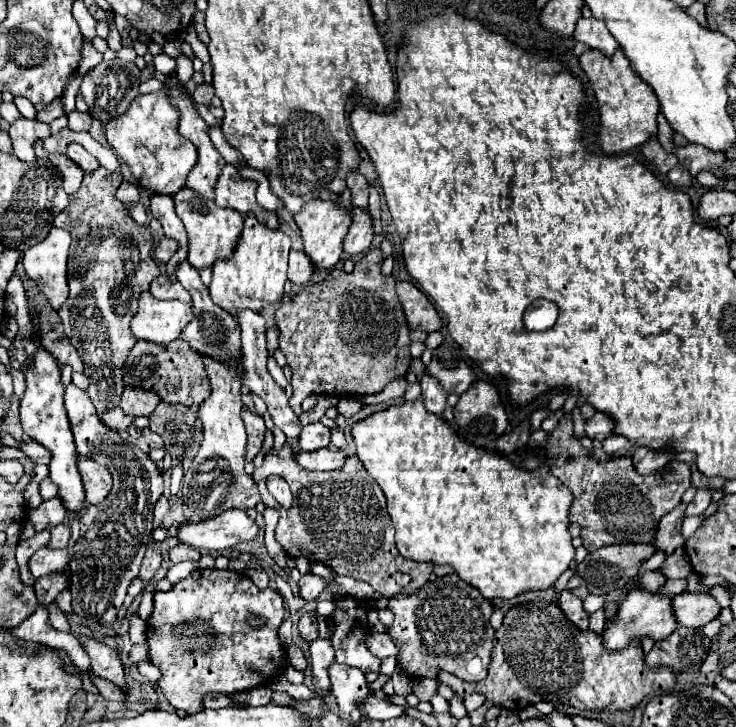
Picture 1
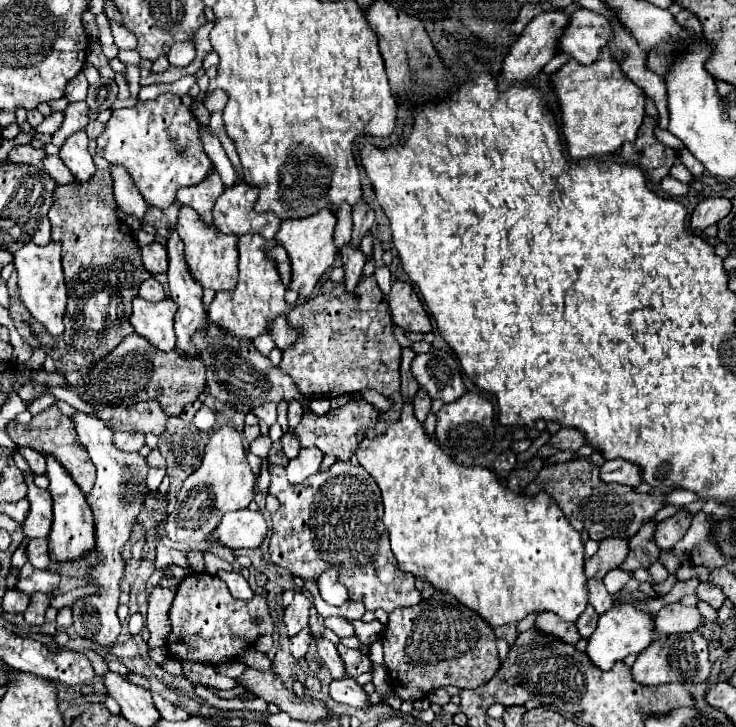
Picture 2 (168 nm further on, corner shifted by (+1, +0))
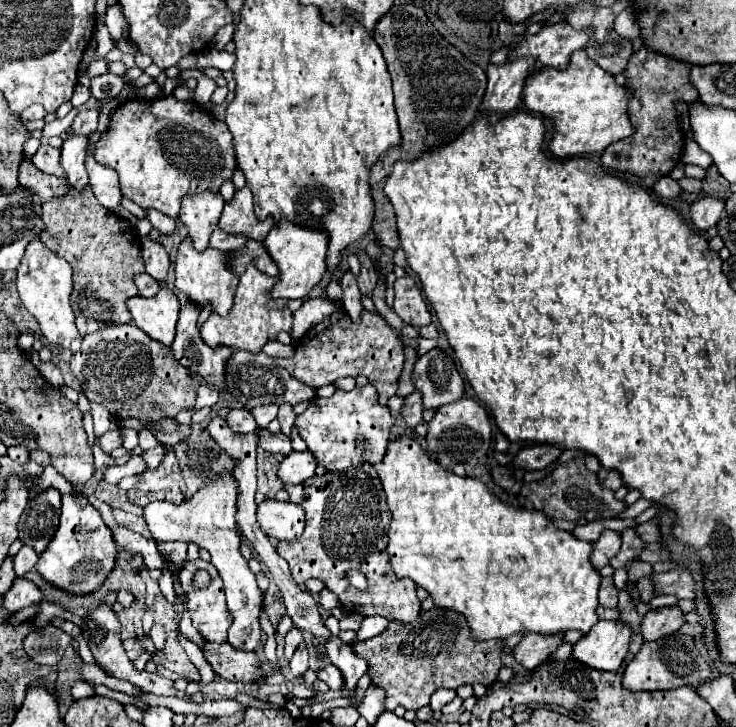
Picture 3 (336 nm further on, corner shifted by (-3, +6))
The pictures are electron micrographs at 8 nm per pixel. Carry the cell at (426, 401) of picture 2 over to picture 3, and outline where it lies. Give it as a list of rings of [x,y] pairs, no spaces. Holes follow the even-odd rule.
[[[411,393],[409,397],[405,397],[403,401],[403,409],[401,409],[401,415],[405,419],[405,423],[413,429],[417,423],[421,423],[421,415],[423,415],[423,407],[421,407],[421,397],[419,393]]]

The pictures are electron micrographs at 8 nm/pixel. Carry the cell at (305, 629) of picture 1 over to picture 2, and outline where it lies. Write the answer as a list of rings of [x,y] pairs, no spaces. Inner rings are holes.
[[[305,627],[303,631],[299,631],[295,637],[289,639],[291,641],[291,653],[295,659],[301,659],[305,653],[307,653],[307,647],[309,643],[313,641],[313,635],[311,635],[311,629]]]

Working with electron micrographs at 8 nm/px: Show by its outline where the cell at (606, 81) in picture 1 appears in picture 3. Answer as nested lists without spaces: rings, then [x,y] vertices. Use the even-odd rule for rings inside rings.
[[[585,49],[575,51],[569,59],[569,67],[559,71],[559,69],[537,69],[533,71],[523,87],[523,105],[527,111],[535,115],[543,115],[545,119],[551,121],[553,125],[553,137],[549,143],[549,151],[555,157],[567,159],[567,157],[577,157],[585,153],[601,153],[607,149],[607,145],[621,141],[633,133],[633,125],[627,117],[627,97],[631,95],[631,89],[623,89],[613,81],[613,75],[603,73],[593,61],[587,61]]]

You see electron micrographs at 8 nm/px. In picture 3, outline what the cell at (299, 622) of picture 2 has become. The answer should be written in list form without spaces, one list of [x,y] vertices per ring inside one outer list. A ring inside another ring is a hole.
[[[293,627],[293,629],[285,635],[285,657],[287,657],[287,659],[293,657],[295,649],[301,645],[301,641],[303,641],[303,635],[301,635],[301,631],[299,631],[297,627]]]

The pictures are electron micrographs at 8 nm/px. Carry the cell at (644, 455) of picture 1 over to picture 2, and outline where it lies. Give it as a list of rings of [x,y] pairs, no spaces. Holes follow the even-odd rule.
[[[611,459],[601,465],[601,479],[605,483],[623,483],[629,487],[641,485],[641,467],[623,459]]]

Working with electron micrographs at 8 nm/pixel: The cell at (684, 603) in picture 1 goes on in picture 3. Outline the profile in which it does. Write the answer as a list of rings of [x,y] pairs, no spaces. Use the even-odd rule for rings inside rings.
[[[661,607],[649,611],[641,621],[641,635],[643,641],[655,641],[665,635],[679,631],[683,625],[683,613],[679,607]]]

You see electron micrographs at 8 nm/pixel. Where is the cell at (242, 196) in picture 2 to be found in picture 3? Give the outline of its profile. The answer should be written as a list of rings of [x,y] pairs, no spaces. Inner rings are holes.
[[[247,187],[239,189],[231,203],[225,203],[223,215],[219,219],[219,227],[225,233],[243,235],[243,237],[255,239],[255,241],[265,241],[265,237],[273,225],[275,225],[275,221],[271,221],[271,219],[265,219],[265,223],[263,223],[255,217],[253,197]]]

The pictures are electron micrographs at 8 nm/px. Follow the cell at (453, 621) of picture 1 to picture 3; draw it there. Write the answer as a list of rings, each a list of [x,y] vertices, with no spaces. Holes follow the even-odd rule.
[[[435,607],[431,611],[421,611],[413,623],[403,625],[403,623],[391,621],[381,635],[367,641],[353,643],[355,655],[363,657],[369,665],[367,675],[371,677],[371,685],[381,687],[385,691],[385,709],[389,711],[393,711],[397,705],[417,711],[429,705],[429,697],[441,687],[457,689],[463,683],[481,683],[485,687],[493,685],[501,669],[501,647],[503,647],[503,641],[481,641],[481,643],[471,641],[471,633],[467,633],[467,625],[463,625],[463,617]]]

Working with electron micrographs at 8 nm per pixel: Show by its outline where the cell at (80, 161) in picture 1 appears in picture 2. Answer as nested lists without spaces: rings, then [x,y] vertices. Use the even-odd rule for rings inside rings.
[[[77,131],[63,143],[63,147],[59,151],[59,157],[71,169],[71,173],[75,175],[77,181],[87,181],[95,173],[95,163],[89,155],[87,143],[89,143],[89,139],[87,139],[85,131]]]

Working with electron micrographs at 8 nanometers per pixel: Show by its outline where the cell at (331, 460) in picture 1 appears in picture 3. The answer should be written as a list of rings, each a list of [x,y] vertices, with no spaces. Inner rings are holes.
[[[293,451],[291,455],[287,455],[277,469],[277,477],[281,479],[283,485],[297,485],[307,481],[309,477],[315,475],[315,457],[311,457],[309,451],[305,453],[297,453]]]

